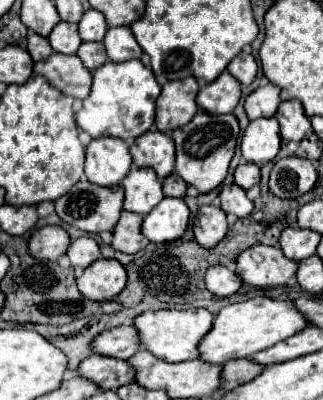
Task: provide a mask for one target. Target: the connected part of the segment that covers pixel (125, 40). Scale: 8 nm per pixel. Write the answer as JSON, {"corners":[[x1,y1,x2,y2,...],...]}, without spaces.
{"corners":[[128,26,108,28,108,32,104,36,104,46,106,46,108,58,112,62,126,62,132,58,140,58,144,54]]}

